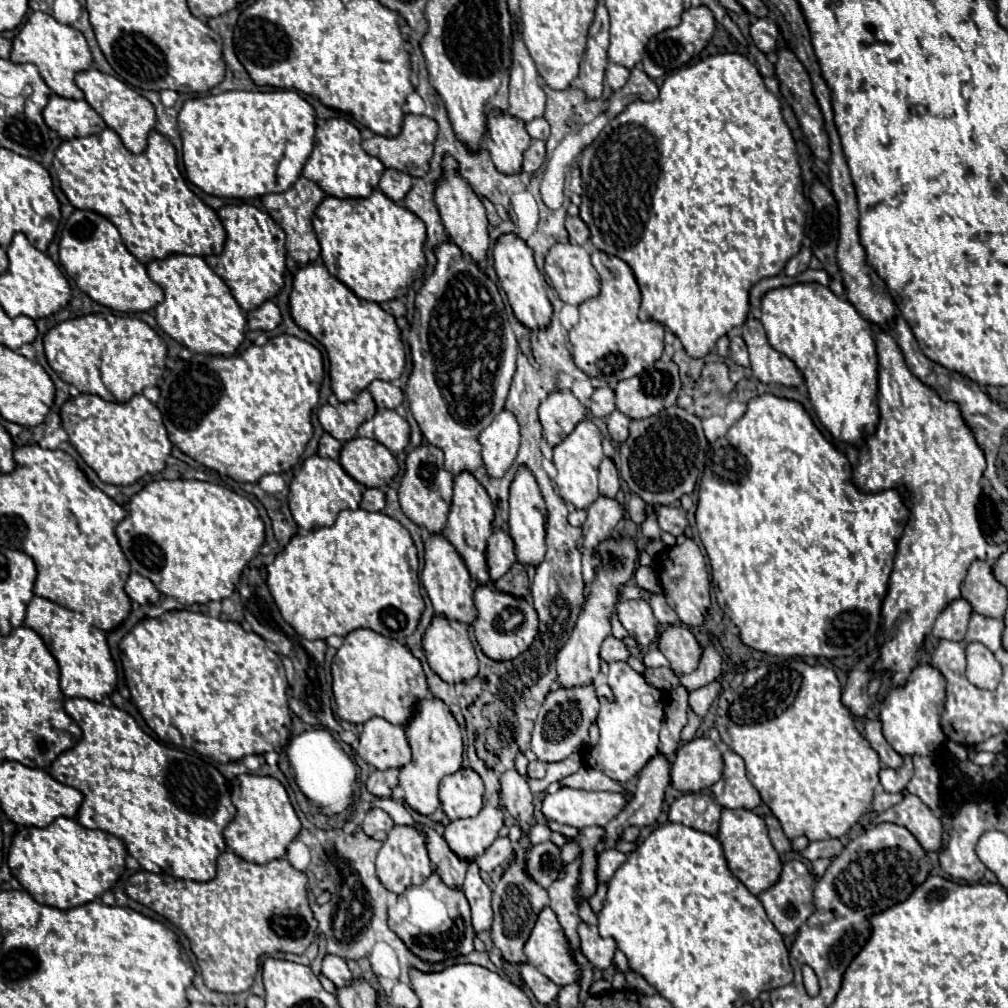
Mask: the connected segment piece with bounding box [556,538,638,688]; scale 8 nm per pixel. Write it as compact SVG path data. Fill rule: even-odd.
M606 540L604 544L598 546L598 566L596 566L596 576L592 582L590 596L586 598L582 612L576 620L576 626L568 638L568 642L562 646L558 652L558 684L560 688L572 688L572 686L584 686L594 682L594 678L600 674L600 644L602 640L610 634L610 616L614 614L614 606L618 604L618 590L624 582L628 582L636 570L638 562L638 548L634 540Z

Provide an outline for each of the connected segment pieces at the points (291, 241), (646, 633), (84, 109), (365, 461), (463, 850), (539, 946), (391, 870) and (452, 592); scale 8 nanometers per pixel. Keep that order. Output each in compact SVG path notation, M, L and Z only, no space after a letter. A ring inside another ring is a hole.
M300 176L290 190L280 192L280 194L266 194L260 198L262 206L272 216L272 220L276 220L276 224L280 224L282 230L286 232L286 254L298 264L310 264L320 256L320 244L312 228L312 216L318 204L324 200L324 196L326 194L318 188L318 184Z
M638 598L638 600L620 600L618 608L616 608L616 616L622 622L622 626L626 628L626 632L636 638L636 642L644 648L648 648L656 638L656 618L652 614L652 608L646 600Z
M50 94L42 116L46 124L60 134L62 140L100 134L102 130L106 130L104 120L86 100L68 100Z
M352 438L342 444L340 466L366 488L384 488L396 476L398 464L388 448L370 438Z
M486 802L478 816L450 822L446 826L444 840L456 856L460 856L462 860L472 860L480 856L498 838L498 830L502 826L502 808Z
M542 908L536 924L524 944L524 954L546 978L558 986L576 982L582 976L580 964L568 948L568 940L550 908Z
M394 826L388 832L388 840L378 852L376 872L378 872L380 882L394 894L402 894L412 884L422 884L432 874L432 864L428 860L424 832L418 826Z
M434 534L424 540L424 570L422 570L422 584L434 604L434 612L446 616L448 620L458 620L462 624L472 624L476 618L476 608L472 602L472 586L470 586L470 574L456 552L452 544L442 536Z

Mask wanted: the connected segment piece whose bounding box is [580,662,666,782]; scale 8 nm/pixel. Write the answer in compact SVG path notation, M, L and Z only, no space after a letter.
M612 662L608 672L608 686L612 688L614 700L600 696L600 740L598 746L582 748L582 760L590 768L600 768L606 776L616 782L628 782L636 776L644 764L658 754L658 732L664 720L664 694L652 688L642 674L634 672L626 662Z

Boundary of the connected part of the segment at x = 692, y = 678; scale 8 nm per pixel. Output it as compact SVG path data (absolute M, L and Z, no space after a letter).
M708 644L702 648L702 656L700 656L700 664L696 672L680 676L680 684L686 686L688 690L694 690L694 688L702 688L710 684L720 674L722 674L722 656L714 648L714 644Z

